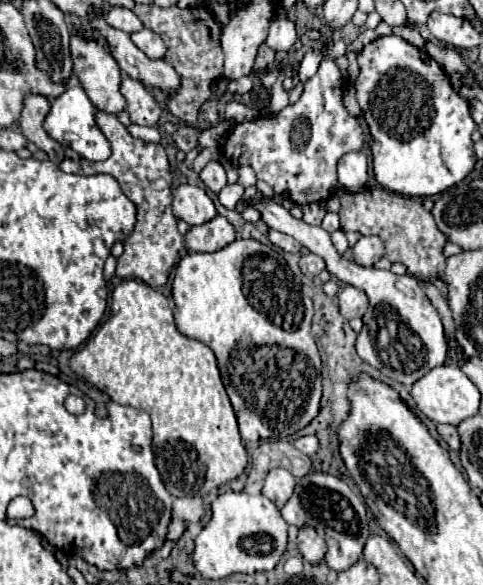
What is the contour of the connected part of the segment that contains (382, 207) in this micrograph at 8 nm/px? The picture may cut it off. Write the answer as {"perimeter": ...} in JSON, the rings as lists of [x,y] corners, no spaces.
{"perimeter":[[[363,189],[359,193],[343,193],[339,195],[341,209],[341,231],[357,231],[361,235],[377,235],[385,243],[385,257],[391,263],[401,263],[407,271],[425,283],[435,283],[435,279],[443,279],[445,255],[443,247],[447,243],[447,235],[435,227],[433,215],[411,197],[387,191],[387,189]]]}

